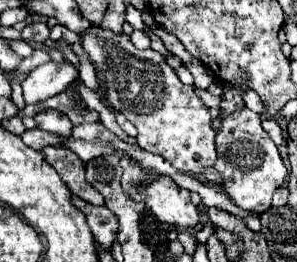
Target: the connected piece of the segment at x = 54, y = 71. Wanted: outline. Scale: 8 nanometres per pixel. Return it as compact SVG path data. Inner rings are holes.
M46 62L44 66L34 68L28 78L22 82L24 88L24 102L26 104L40 104L42 100L60 94L66 86L70 86L76 80L78 72L76 68L66 64L54 64Z

